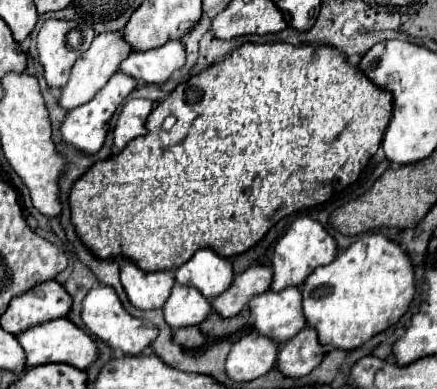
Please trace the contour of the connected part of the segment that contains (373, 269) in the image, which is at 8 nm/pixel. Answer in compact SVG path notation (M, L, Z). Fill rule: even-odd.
M363 234L355 244L341 252L331 264L317 268L301 286L303 290L303 312L307 324L319 334L323 346L335 346L353 350L373 338L375 334L397 324L399 318L409 310L415 296L415 272L407 252L385 234Z

